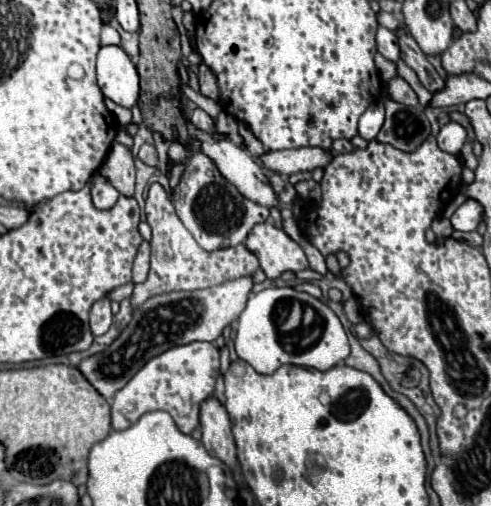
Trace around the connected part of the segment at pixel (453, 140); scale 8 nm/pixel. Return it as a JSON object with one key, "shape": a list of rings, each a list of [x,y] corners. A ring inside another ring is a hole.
{"shape":[[[450,121],[438,133],[438,147],[442,151],[446,151],[446,153],[458,155],[460,149],[462,149],[462,145],[464,145],[464,141],[466,141],[466,137],[468,137],[466,129],[460,123]]]}

